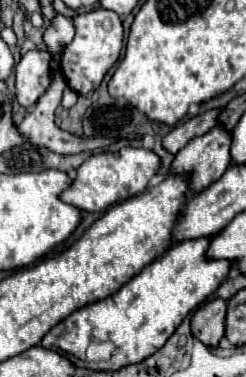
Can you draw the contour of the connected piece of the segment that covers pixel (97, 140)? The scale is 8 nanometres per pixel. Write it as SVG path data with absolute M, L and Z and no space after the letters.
M58 71L52 73L52 81L50 81L48 91L38 99L38 103L34 105L34 109L32 109L32 111L24 117L24 121L18 125L18 131L20 131L22 135L26 135L26 137L30 139L30 143L42 145L42 147L46 147L46 149L50 149L50 151L54 151L54 153L62 153L62 155L74 155L74 153L82 153L82 151L94 151L94 149L102 149L102 147L108 147L108 145L116 143L118 137L116 137L116 139L106 139L106 137L90 137L90 139L86 139L86 137L76 137L76 135L72 135L72 133L68 133L68 131L62 131L62 129L58 129L58 127L54 125L54 111L56 111L56 107L58 107L60 101L62 101L62 91L64 91L64 89L66 89L64 77L62 77Z

